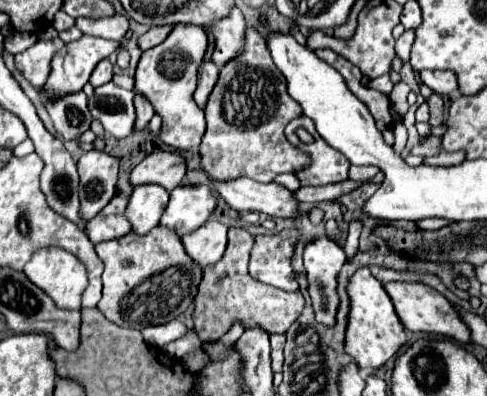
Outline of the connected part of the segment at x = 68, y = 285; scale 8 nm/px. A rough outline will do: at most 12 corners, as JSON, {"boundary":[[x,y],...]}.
{"boundary":[[42,248],[24,274],[66,310],[80,310],[88,280],[74,254]]}

